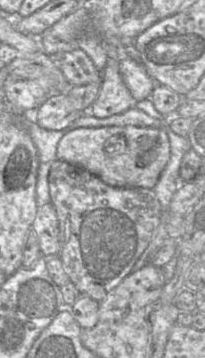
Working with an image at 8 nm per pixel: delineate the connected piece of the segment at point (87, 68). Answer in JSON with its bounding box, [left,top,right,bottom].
[55,48,102,86]

